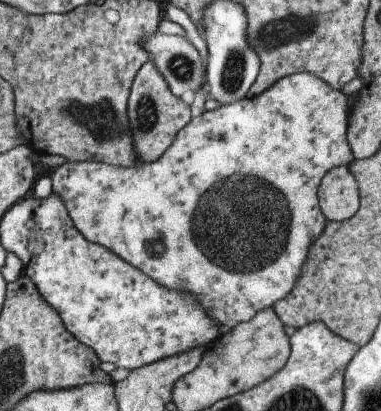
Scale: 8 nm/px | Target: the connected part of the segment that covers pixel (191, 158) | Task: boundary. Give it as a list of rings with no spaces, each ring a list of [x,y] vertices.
[[[295,73],[278,80],[259,96],[241,99],[230,105],[221,105],[212,111],[205,111],[200,116],[193,117],[175,135],[171,146],[155,162],[118,167],[101,161],[65,161],[49,173],[52,180],[52,194],[62,199],[71,222],[88,241],[108,248],[164,287],[193,295],[212,319],[225,326],[235,326],[251,320],[260,310],[272,307],[291,292],[311,244],[323,232],[327,220],[319,206],[319,185],[332,168],[348,166],[354,159],[346,135],[349,103],[349,96],[339,89],[331,88],[331,85],[328,86],[322,78],[311,73]]]

